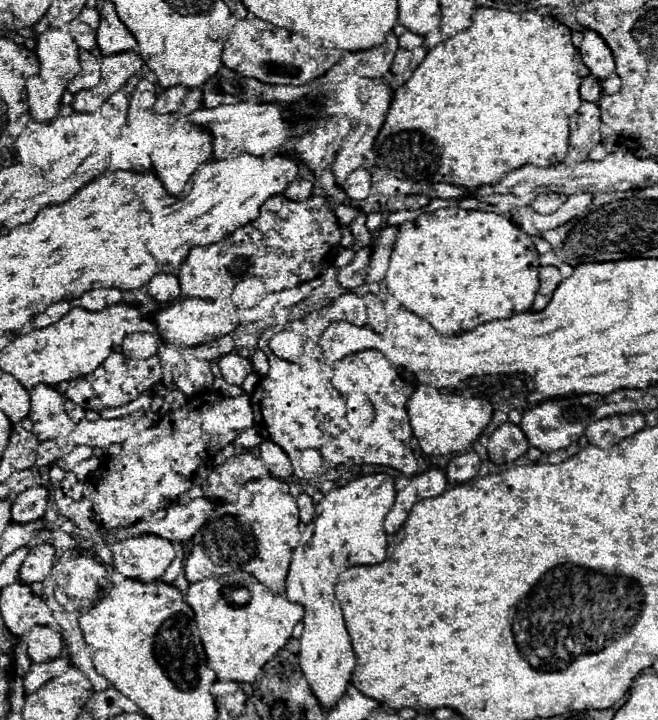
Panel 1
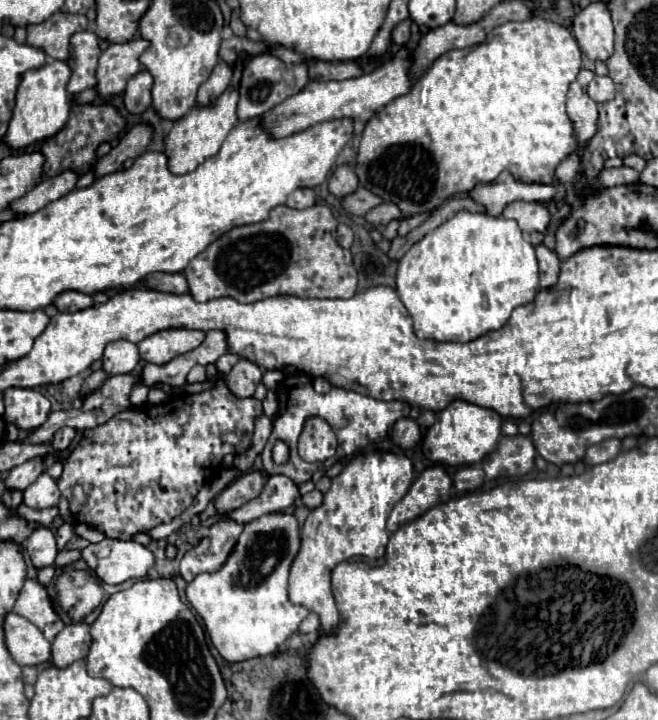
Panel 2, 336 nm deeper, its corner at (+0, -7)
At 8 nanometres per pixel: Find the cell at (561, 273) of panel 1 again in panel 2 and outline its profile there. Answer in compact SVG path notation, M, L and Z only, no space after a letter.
M538 245L536 257L538 257L538 263L540 263L540 287L542 289L552 287L558 281L558 275L560 275L558 255L552 249L548 249L546 245Z

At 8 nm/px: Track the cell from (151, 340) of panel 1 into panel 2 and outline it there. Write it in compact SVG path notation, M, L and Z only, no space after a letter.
M112 341L104 349L102 369L108 375L122 375L122 373L134 371L138 361L140 361L140 355L138 355L138 349L136 349L134 343L130 343L130 341Z

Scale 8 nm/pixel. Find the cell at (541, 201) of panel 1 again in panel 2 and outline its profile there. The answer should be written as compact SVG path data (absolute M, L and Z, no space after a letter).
M514 201L510 203L504 211L502 217L506 219L514 219L518 223L518 227L526 233L532 231L546 231L548 223L550 223L550 213L544 205L540 203L524 203L524 201Z

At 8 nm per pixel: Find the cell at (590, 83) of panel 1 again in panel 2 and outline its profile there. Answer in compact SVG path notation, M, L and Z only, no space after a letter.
M594 77L592 83L588 85L588 95L596 101L596 103L604 103L604 101L610 101L612 95L616 95L616 89L614 89L614 83L610 77Z

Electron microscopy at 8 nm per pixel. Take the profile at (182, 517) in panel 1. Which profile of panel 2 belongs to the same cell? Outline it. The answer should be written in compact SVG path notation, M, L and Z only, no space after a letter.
M250 471L238 477L234 483L230 483L216 499L216 509L218 513L230 513L250 499L258 497L260 491L264 489L264 483L268 481L268 475L262 471Z

